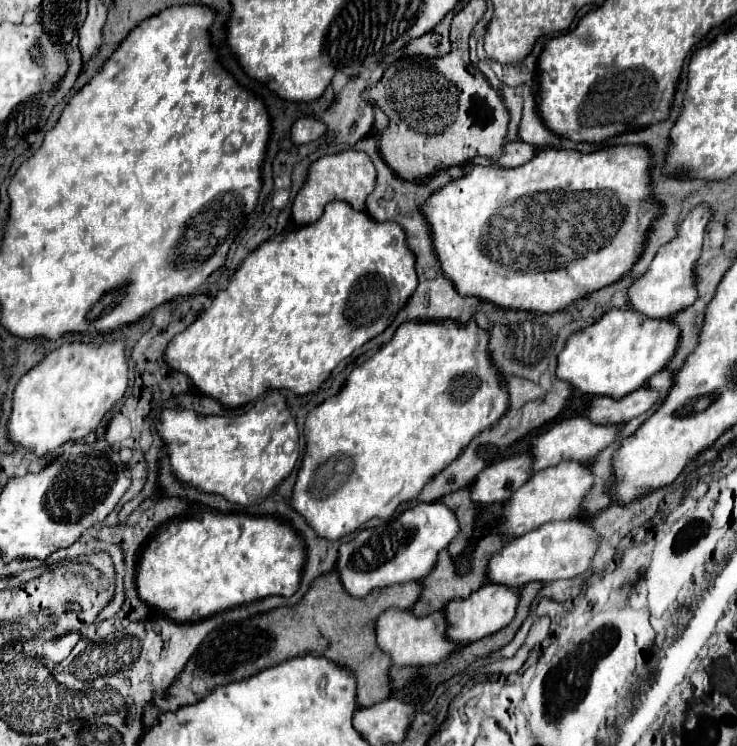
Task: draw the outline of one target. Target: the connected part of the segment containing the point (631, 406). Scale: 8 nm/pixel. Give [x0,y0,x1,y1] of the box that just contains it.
[587,387,659,425]

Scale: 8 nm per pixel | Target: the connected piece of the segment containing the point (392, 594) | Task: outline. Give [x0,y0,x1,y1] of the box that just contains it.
[297,571,421,707]

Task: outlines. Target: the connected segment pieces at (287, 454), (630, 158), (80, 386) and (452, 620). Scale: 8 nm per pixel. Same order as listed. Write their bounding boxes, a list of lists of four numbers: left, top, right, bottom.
[[157,391,299,505],[423,145,663,313],[9,339,129,455],[445,583,521,645]]

